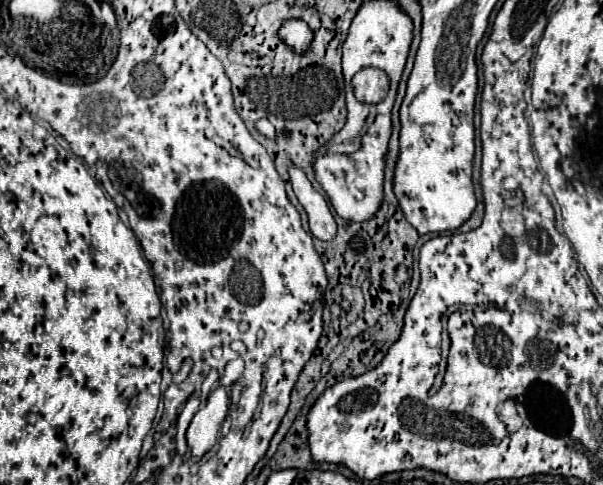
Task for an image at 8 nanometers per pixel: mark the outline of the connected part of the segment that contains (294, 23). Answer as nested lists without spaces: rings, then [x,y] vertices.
[[[291,18],[283,22],[283,26],[279,28],[279,36],[297,54],[307,54],[311,50],[313,30],[301,18]]]

